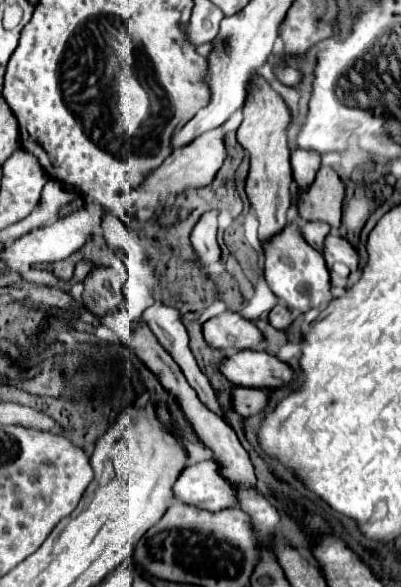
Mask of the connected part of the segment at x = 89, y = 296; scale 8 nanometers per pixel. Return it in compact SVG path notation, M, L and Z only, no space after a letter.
M94 268L84 280L84 302L94 314L110 314L124 304L122 282L112 268Z

